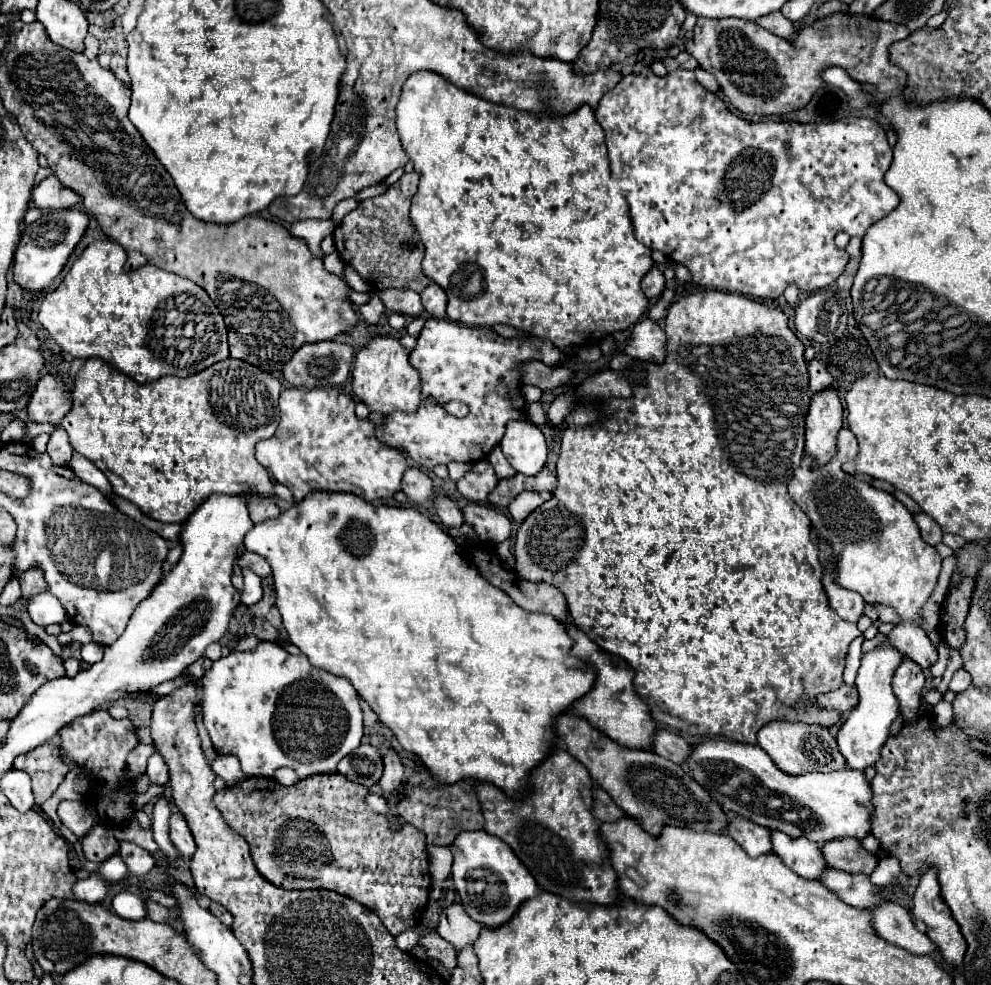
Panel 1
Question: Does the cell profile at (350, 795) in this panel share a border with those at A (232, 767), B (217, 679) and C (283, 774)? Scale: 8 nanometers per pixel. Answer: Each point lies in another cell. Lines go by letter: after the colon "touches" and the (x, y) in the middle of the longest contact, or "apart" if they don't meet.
A: touches (238, 783)
B: touches (317, 774)
C: touches (285, 785)

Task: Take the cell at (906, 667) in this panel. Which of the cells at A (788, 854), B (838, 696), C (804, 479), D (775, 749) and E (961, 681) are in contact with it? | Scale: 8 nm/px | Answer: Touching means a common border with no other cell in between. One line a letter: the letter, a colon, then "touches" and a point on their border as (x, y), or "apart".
A: apart
B: apart
C: touches (913, 660)
D: apart
E: apart

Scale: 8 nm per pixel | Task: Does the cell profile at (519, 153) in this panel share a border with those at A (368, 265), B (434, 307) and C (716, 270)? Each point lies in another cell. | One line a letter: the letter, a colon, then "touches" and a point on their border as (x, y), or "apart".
A: touches (416, 229)
B: touches (445, 295)
C: touches (618, 184)

